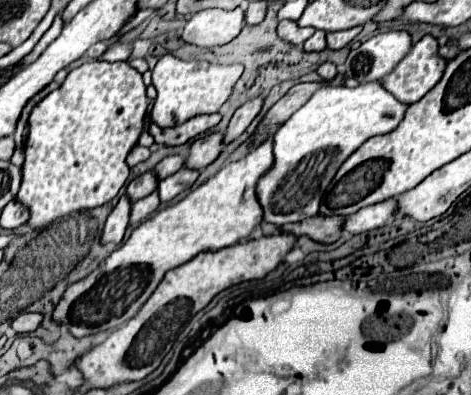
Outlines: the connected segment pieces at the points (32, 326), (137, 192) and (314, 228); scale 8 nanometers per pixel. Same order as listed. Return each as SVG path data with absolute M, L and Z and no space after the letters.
M22 312L18 318L12 322L12 330L18 334L28 334L34 332L42 324L42 314L40 312Z
M146 172L146 174L138 176L138 178L134 178L134 180L126 186L126 196L130 198L130 202L138 202L140 198L152 194L152 192L156 190L156 186L158 186L156 176L154 176L152 172Z
M312 216L310 220L302 220L298 224L282 226L284 232L292 232L296 236L308 234L316 242L336 242L342 234L344 216Z

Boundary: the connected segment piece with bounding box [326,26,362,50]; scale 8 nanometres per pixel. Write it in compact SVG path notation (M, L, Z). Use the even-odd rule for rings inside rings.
M356 26L352 30L342 30L342 32L328 32L328 36L326 36L328 48L332 48L332 50L344 48L346 44L350 44L360 34L360 30L362 30L362 26Z

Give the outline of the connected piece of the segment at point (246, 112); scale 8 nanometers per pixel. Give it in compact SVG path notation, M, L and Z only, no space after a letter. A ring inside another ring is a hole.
M254 98L254 100L246 102L244 106L240 106L234 112L234 116L232 116L232 120L230 120L228 128L226 128L226 134L224 134L224 146L230 144L232 140L236 140L250 126L250 122L260 112L260 106L262 106L262 98Z

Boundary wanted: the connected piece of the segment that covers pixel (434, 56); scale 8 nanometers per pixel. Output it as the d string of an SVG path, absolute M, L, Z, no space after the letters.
M426 34L414 44L410 54L384 76L384 86L398 100L414 104L436 86L442 72L444 60L438 56L438 40L432 34Z

